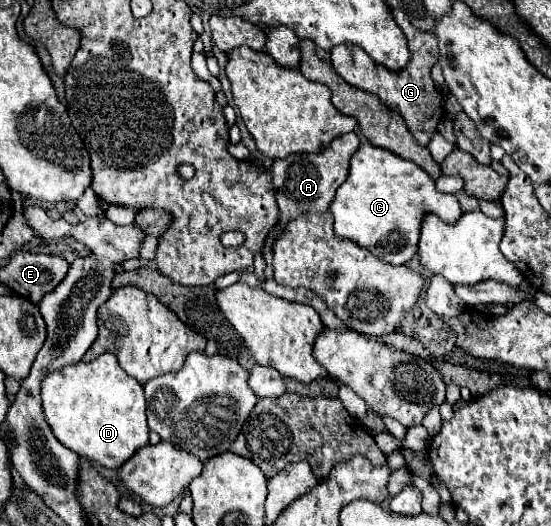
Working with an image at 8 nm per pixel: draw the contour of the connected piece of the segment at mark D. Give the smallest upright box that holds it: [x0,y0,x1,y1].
[41,354,149,468]

